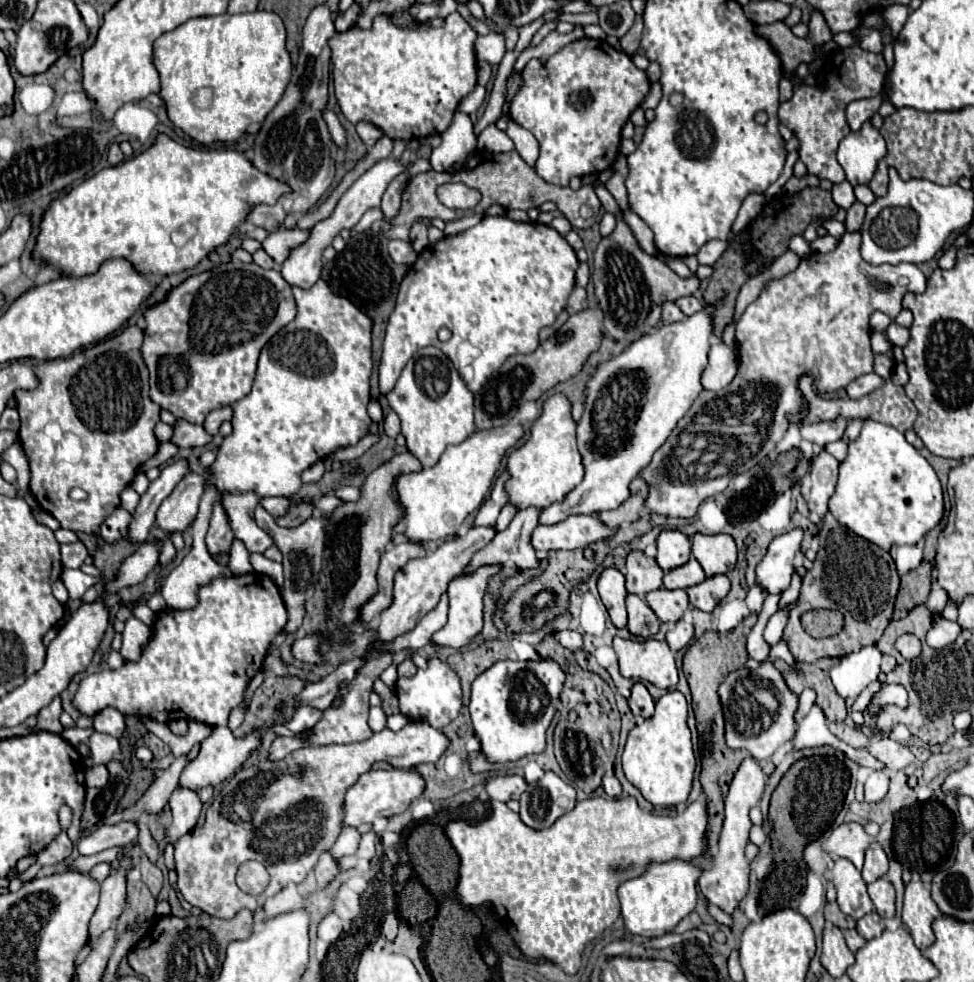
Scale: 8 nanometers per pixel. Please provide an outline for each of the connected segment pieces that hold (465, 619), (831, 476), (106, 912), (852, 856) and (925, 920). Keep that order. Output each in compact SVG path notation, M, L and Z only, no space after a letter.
M499 564L483 566L483 568L477 568L475 572L461 574L461 576L455 576L451 580L451 584L447 588L449 620L447 620L447 624L441 630L437 630L431 636L433 644L437 644L437 646L451 646L451 648L463 648L469 642L473 642L477 634L481 634L481 630L483 630L483 596L487 592L489 578L495 576L499 570L501 570Z
M821 448L819 456L811 464L811 496L809 496L809 510L817 512L819 518L823 520L827 512L827 504L831 500L831 492L835 492L835 480L837 480L837 470L839 462L825 450Z
M129 858L121 860L121 870L115 872L115 876L107 876L101 882L101 900L99 906L91 918L89 926L89 940L97 938L101 932L113 926L113 920L121 914L125 906L125 874L131 866Z
M847 822L837 826L831 836L823 842L823 850L841 858L847 858L855 864L857 870L863 866L863 856L873 838L865 832L859 822Z
M915 878L905 886L905 902L901 918L905 926L911 930L911 936L917 944L917 948L925 950L935 942L931 922L939 916L939 908L931 898L931 892L925 888L925 884Z

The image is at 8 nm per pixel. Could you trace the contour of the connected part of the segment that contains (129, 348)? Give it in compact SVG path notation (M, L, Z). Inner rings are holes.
M127 326L121 334L77 350L69 358L41 362L37 366L39 386L35 390L15 392L17 412L21 416L19 438L31 468L29 490L39 506L59 520L61 528L95 536L101 522L119 506L119 494L133 482L139 466L157 454L159 440L153 430L159 422L159 406L149 398L149 372L139 352L141 342L143 330ZM73 486L83 488L87 500L71 500L69 490Z

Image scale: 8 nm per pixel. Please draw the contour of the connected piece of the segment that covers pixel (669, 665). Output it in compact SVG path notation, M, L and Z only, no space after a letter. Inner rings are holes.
M613 638L613 648L619 656L619 670L625 678L649 680L659 688L673 688L677 684L675 654L665 640L655 638Z

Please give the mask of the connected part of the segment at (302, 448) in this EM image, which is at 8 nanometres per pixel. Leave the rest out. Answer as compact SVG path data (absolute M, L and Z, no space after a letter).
M319 278L307 290L305 288L293 288L293 296L295 296L297 308L299 308L297 318L291 324L283 326L261 350L259 366L257 366L257 374L255 374L255 382L253 382L251 392L247 396L243 396L241 400L237 400L235 404L231 404L231 408L233 408L233 418L231 418L233 432L227 438L223 438L223 442L217 450L215 462L207 468L205 488L215 486L219 496L223 496L223 492L255 492L257 496L291 496L303 484L301 482L303 470L307 470L311 464L315 464L317 460L323 460L325 456L333 454L339 448L357 444L369 432L371 418L367 414L367 404L369 404L369 376L371 376L371 370L373 370L373 358L371 358L371 326L373 324L371 324L371 318L357 304L351 304L351 300L347 300L343 296L335 296L335 292L331 292L331 288L327 288L327 280L323 280L323 278Z

